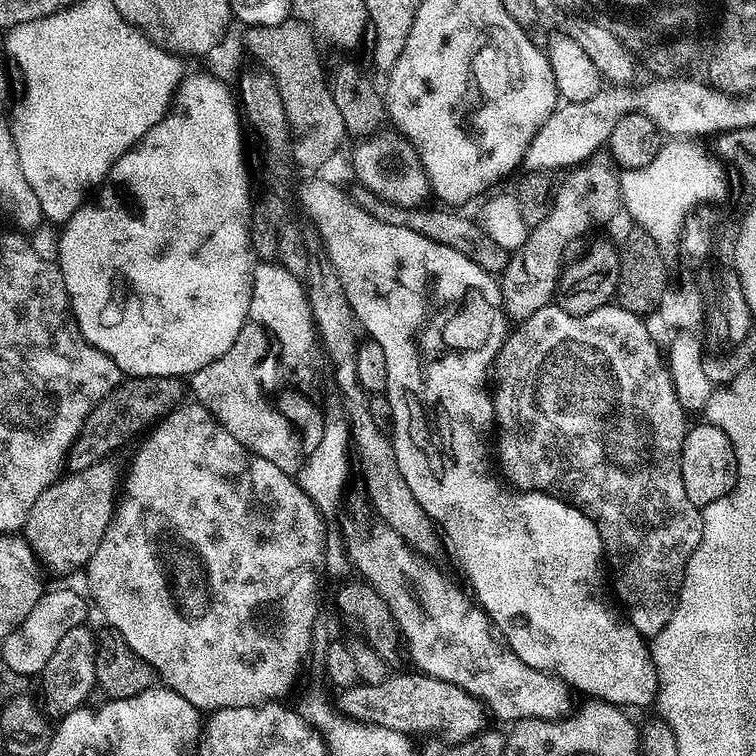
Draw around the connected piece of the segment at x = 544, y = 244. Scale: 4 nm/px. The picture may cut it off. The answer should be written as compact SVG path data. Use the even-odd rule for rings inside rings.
M593 158L575 165L561 184L559 181L548 216L529 231L523 246L509 255L508 265L498 283L505 313L513 321L530 318L530 314L553 303L556 283L560 281L560 273L566 264L563 256L566 246L574 239L583 237L592 220L612 220L616 211L621 211L622 197L617 169L607 159L599 159Z

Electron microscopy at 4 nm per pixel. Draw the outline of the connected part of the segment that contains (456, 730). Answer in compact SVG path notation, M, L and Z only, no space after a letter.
M419 671L389 674L384 682L370 685L358 682L352 688L339 693L339 709L365 724L386 726L395 732L437 732L449 744L461 744L478 733L485 731L486 708L466 690L450 682L442 682L433 676L425 676Z

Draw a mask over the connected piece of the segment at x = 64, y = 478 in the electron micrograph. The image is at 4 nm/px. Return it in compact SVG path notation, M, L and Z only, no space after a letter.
M109 463L95 464L81 472L68 472L61 475L59 480L55 480L45 492L34 502L30 510L28 520L22 529L24 541L28 543L33 555L43 567L48 567L50 571L57 572L64 576L67 572L72 572L75 568L83 569L88 560L94 554L98 542L102 542L102 534L106 534L112 514L114 503L117 499L118 478L115 472L109 467Z

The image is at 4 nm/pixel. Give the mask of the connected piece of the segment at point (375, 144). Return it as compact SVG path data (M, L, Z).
M381 130L368 141L357 143L356 153L352 156L352 168L361 185L369 188L378 198L403 208L418 208L430 196L428 175L420 166L420 159L404 136L395 130Z

